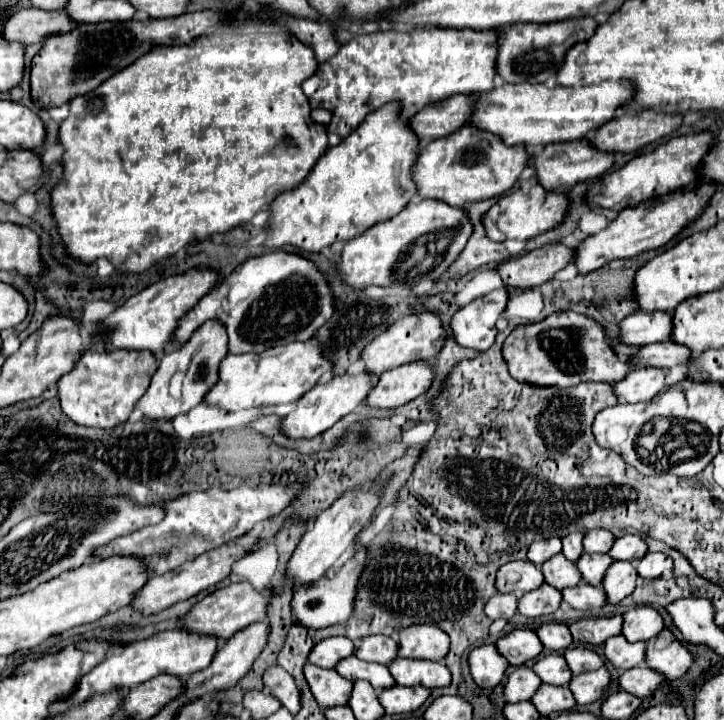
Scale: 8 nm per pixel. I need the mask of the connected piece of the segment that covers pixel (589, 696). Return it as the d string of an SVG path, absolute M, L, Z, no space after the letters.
M603 666L595 672L587 672L587 674L579 674L569 682L569 688L577 700L577 704L591 704L599 698L603 698L609 692L609 684L611 684L611 674L609 670Z

